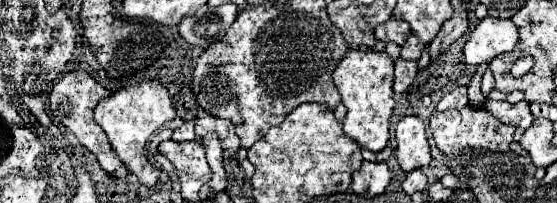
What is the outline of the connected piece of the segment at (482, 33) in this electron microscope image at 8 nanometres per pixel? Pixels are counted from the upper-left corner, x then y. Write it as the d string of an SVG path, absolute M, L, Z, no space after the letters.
M485 17L471 31L463 53L469 65L489 63L495 57L509 53L519 43L519 33L511 19Z

